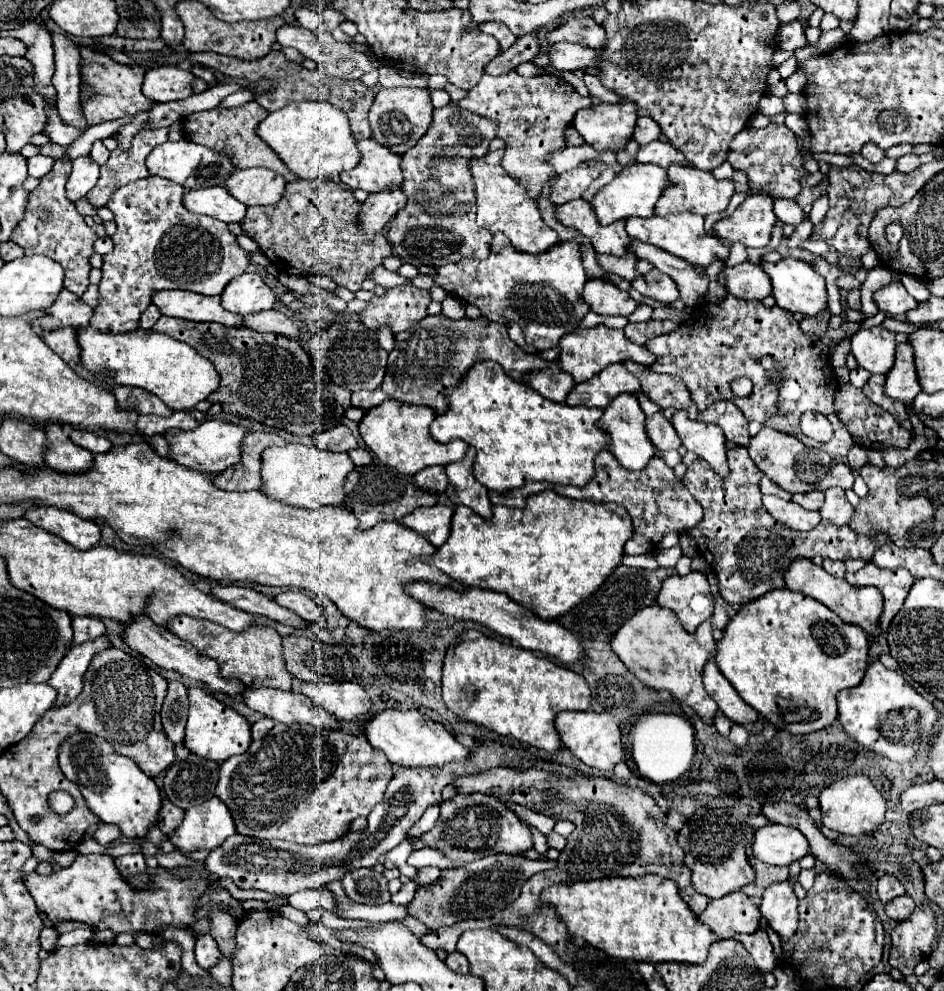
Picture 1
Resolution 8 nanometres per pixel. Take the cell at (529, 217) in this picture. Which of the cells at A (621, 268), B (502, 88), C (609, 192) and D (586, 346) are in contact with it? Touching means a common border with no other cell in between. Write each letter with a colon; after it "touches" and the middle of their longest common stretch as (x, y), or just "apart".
A: apart
B: touches (515, 178)
C: apart
D: apart

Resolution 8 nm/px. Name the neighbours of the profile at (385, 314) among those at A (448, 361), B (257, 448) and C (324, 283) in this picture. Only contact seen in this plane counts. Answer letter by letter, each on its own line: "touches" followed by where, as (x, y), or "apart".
A: touches (411, 326)
B: apart
C: apart

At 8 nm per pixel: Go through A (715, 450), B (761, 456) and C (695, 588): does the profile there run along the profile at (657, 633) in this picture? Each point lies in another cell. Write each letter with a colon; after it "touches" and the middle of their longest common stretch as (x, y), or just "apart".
A: apart
B: apart
C: touches (679, 620)

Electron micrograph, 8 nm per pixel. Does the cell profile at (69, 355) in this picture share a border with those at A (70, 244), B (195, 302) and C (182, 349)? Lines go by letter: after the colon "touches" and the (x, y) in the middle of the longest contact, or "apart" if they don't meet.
A: apart
B: apart
C: touches (78, 344)

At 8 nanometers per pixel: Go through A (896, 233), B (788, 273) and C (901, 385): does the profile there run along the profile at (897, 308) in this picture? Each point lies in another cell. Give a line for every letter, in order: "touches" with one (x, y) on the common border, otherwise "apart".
A: apart
B: apart
C: apart

